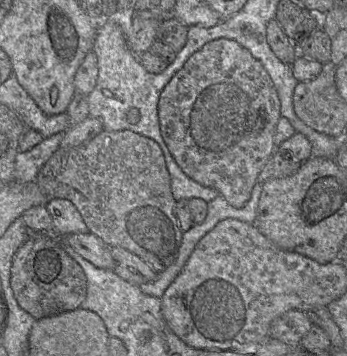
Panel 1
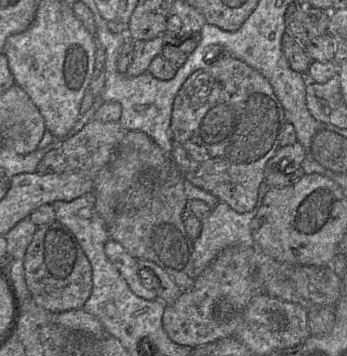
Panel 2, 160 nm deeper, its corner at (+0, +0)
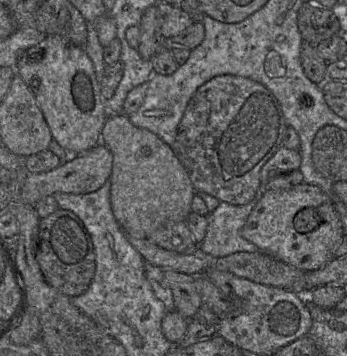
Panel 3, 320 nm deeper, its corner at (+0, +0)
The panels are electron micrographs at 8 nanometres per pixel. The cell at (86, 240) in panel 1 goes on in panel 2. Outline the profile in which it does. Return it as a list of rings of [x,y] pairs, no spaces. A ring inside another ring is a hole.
[[[108,239],[104,245],[104,252],[134,294],[146,300],[154,300],[157,298],[155,291],[142,284],[138,275],[136,259],[130,256],[121,244],[112,239]]]

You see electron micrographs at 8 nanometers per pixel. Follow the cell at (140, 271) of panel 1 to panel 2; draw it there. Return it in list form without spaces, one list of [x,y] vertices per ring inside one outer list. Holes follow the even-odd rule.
[[[136,259],[139,278],[147,288],[157,294],[157,298],[171,303],[178,298],[182,289],[157,264],[143,259]]]

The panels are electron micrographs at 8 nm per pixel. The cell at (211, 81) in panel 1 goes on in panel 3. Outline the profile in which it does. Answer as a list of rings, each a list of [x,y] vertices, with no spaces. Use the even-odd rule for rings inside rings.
[[[220,75],[208,80],[195,91],[179,122],[171,148],[187,171],[196,192],[203,192],[220,202],[239,206],[254,198],[261,184],[260,170],[282,146],[286,129],[281,107],[265,86],[246,77]]]

